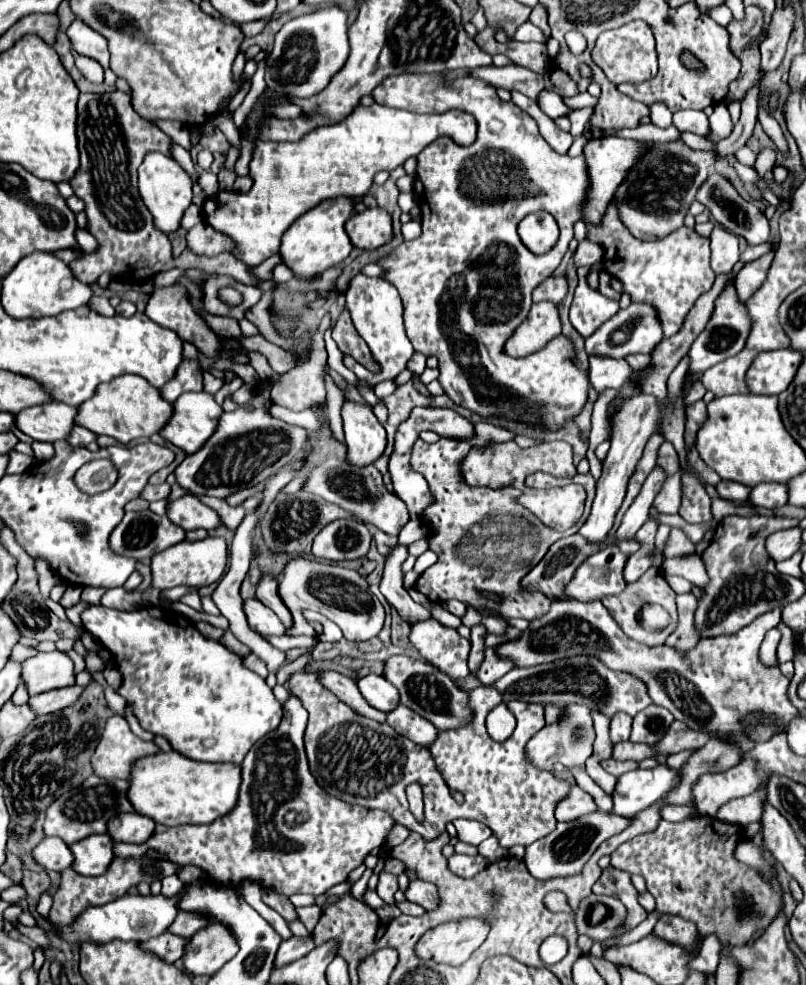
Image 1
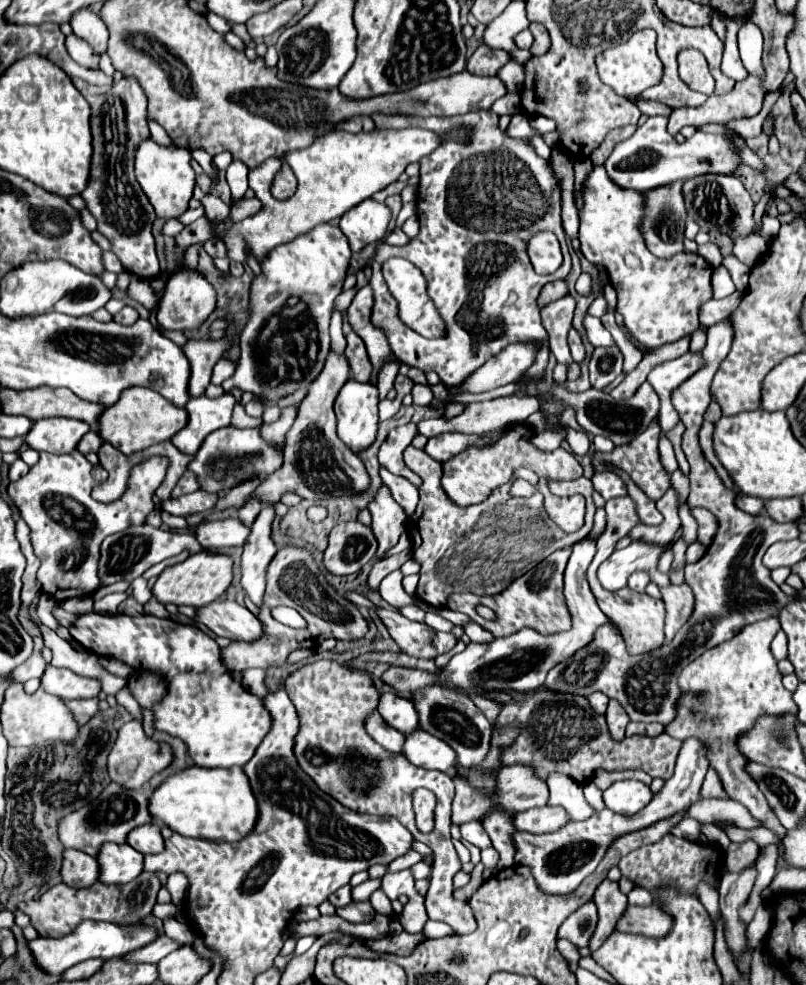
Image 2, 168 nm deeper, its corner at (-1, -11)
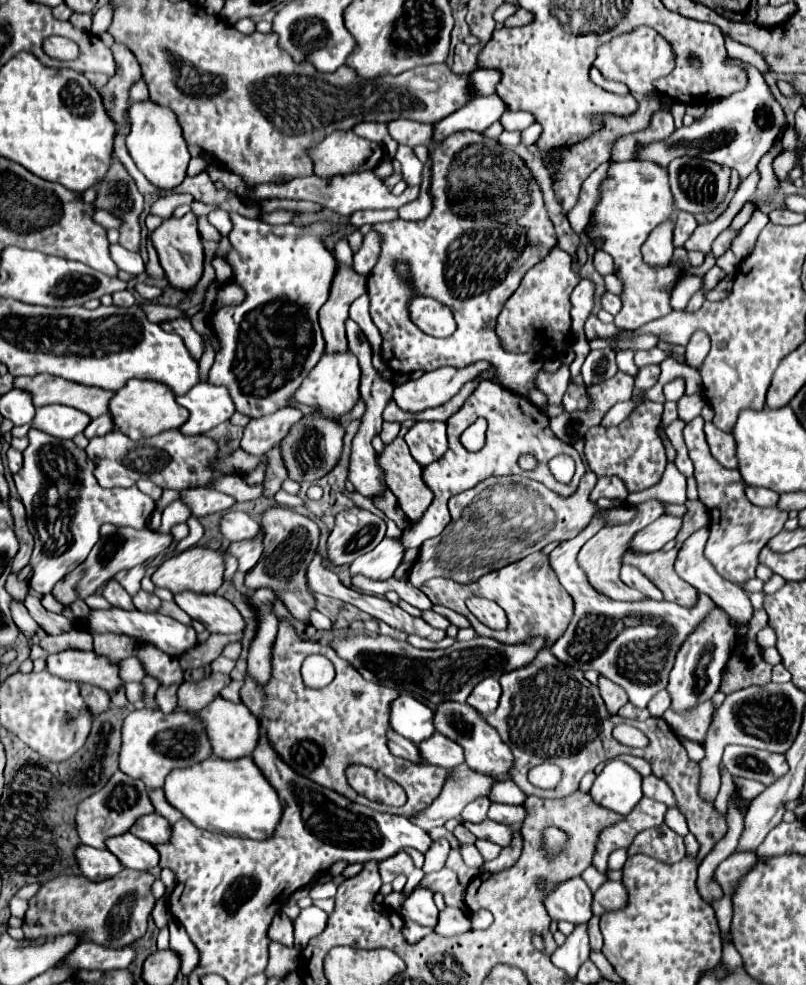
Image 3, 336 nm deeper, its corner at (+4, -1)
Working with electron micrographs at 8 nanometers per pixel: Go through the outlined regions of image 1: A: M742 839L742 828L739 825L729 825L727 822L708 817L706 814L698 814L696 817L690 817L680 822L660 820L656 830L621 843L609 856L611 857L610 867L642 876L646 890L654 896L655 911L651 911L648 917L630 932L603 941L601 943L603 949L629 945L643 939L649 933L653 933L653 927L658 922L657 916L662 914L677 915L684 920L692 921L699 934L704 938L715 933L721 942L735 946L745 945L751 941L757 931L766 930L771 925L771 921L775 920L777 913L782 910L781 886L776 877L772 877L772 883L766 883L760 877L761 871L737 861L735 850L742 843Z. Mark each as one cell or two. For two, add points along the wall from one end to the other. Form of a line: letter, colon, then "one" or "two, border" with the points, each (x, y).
A: one

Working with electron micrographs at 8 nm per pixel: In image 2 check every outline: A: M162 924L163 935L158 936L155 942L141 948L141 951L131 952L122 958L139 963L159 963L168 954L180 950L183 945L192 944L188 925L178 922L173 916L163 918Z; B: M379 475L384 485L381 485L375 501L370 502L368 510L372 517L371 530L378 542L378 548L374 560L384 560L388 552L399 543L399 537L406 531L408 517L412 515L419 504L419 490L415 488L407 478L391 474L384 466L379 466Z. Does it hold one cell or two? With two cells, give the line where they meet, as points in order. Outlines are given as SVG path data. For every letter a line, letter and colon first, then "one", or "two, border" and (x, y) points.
A: two, border (163, 933), (174, 938), (184, 944)
B: two, border (384, 485), (391, 497), (408, 516)

